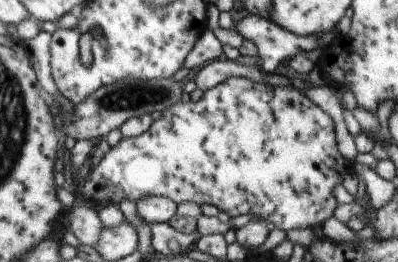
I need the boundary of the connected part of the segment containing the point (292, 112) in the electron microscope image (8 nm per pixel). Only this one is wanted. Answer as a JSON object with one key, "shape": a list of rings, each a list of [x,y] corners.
{"shape":[[[245,76],[227,77],[225,81],[204,91],[197,101],[183,102],[179,99],[173,105],[162,109],[159,119],[153,120],[145,133],[141,133],[137,137],[129,137],[129,139],[121,138],[117,145],[109,147],[101,161],[95,167],[90,167],[85,181],[80,183],[78,200],[85,204],[102,207],[103,205],[117,206],[123,199],[136,202],[141,197],[155,195],[168,197],[175,204],[193,202],[198,206],[213,205],[218,211],[227,213],[230,218],[237,215],[250,215],[252,219],[261,219],[264,223],[272,223],[274,227],[284,232],[291,229],[305,229],[305,227],[321,227],[327,219],[333,217],[333,211],[337,206],[333,194],[334,186],[341,185],[343,177],[351,173],[349,170],[353,170],[355,164],[352,158],[345,159],[337,151],[333,129],[335,127],[333,127],[330,117],[313,104],[303,92],[294,89],[284,80],[278,85],[265,85],[265,83],[255,83]]]}

